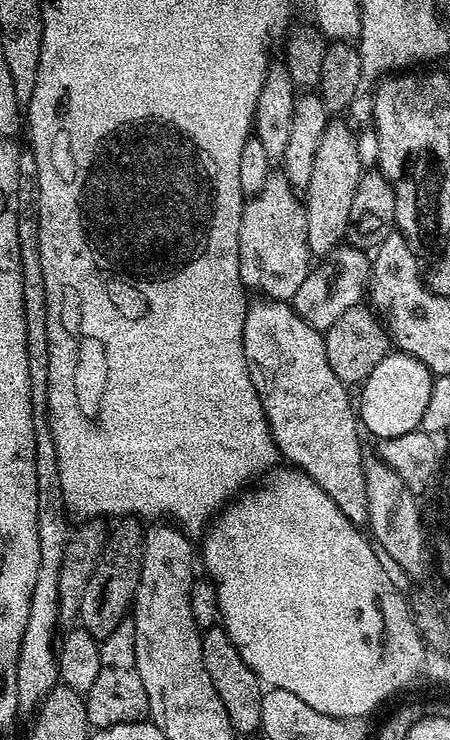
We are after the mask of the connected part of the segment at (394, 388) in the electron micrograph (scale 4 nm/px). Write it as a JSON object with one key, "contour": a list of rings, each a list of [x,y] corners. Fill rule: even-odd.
{"contour":[[[399,350],[389,351],[387,356],[370,370],[364,379],[358,396],[358,420],[363,431],[376,436],[377,441],[398,438],[398,434],[410,434],[420,428],[422,413],[430,403],[430,390],[434,377],[430,369],[418,358]],[[361,404],[361,405],[360,405]]]}

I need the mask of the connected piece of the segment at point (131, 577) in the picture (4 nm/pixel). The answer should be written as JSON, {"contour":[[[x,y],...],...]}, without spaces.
{"contour":[[[123,517],[117,524],[105,539],[102,558],[94,568],[93,577],[82,597],[82,605],[79,606],[79,625],[99,641],[109,637],[127,619],[141,576],[145,531],[139,526],[141,523],[137,517]]]}

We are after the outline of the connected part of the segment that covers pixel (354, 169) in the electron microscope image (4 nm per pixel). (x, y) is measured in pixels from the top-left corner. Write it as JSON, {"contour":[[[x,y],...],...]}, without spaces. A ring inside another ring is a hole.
{"contour":[[[333,119],[322,134],[318,154],[314,157],[314,171],[310,186],[303,197],[306,214],[306,238],[313,257],[323,258],[345,243],[350,223],[350,206],[366,169],[359,161],[357,133],[343,119]]]}

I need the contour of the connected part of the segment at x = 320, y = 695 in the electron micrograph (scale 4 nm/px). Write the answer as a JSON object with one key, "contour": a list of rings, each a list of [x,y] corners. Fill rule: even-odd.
{"contour":[[[276,466],[263,477],[261,488],[253,487],[245,491],[239,498],[224,505],[222,511],[208,525],[203,533],[204,568],[207,579],[216,585],[219,619],[222,627],[228,633],[230,642],[238,650],[242,662],[254,670],[257,680],[269,689],[281,688],[302,698],[303,702],[318,710],[321,714],[334,716],[345,722],[352,722],[355,716],[364,716],[372,712],[384,699],[397,695],[396,684],[404,684],[408,676],[414,675],[412,666],[415,663],[419,641],[416,641],[416,628],[410,626],[408,612],[403,610],[410,604],[409,598],[396,589],[396,580],[386,570],[382,570],[382,562],[378,562],[373,541],[357,525],[352,524],[334,504],[333,498],[318,486],[314,478],[293,466]]]}

